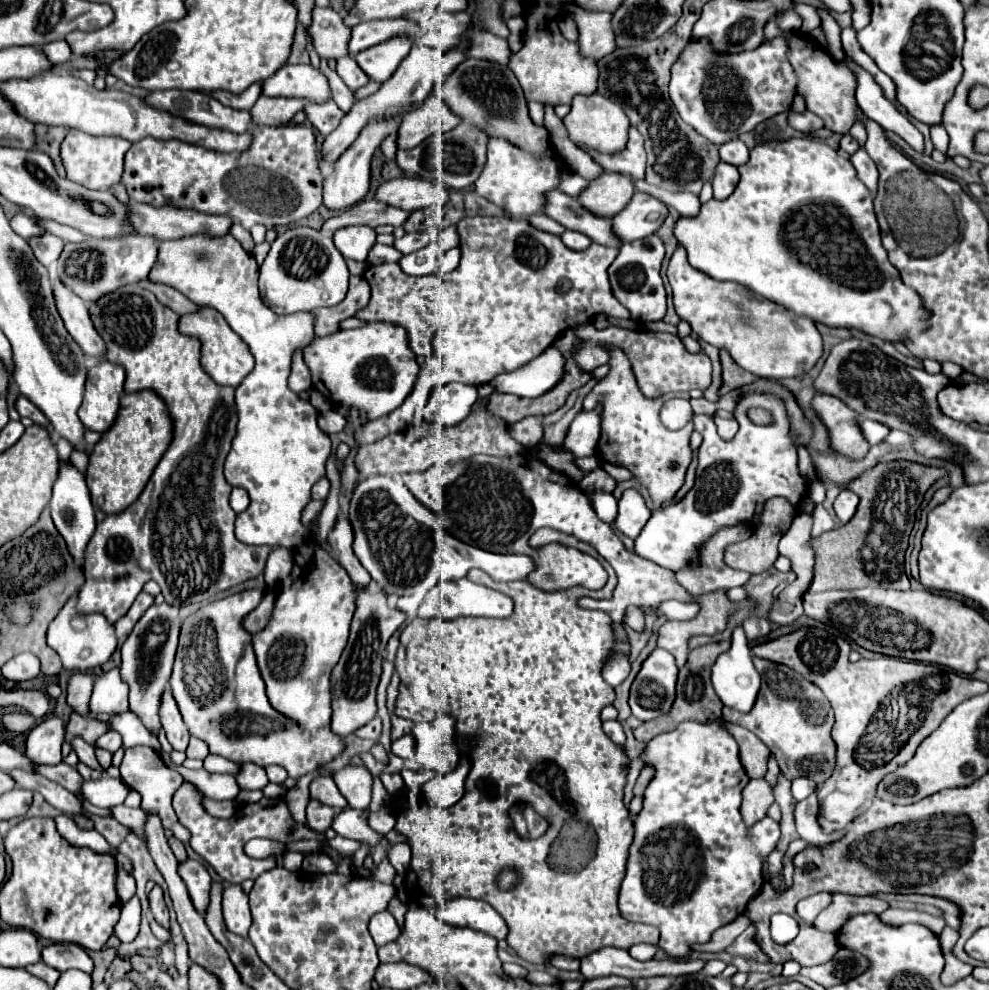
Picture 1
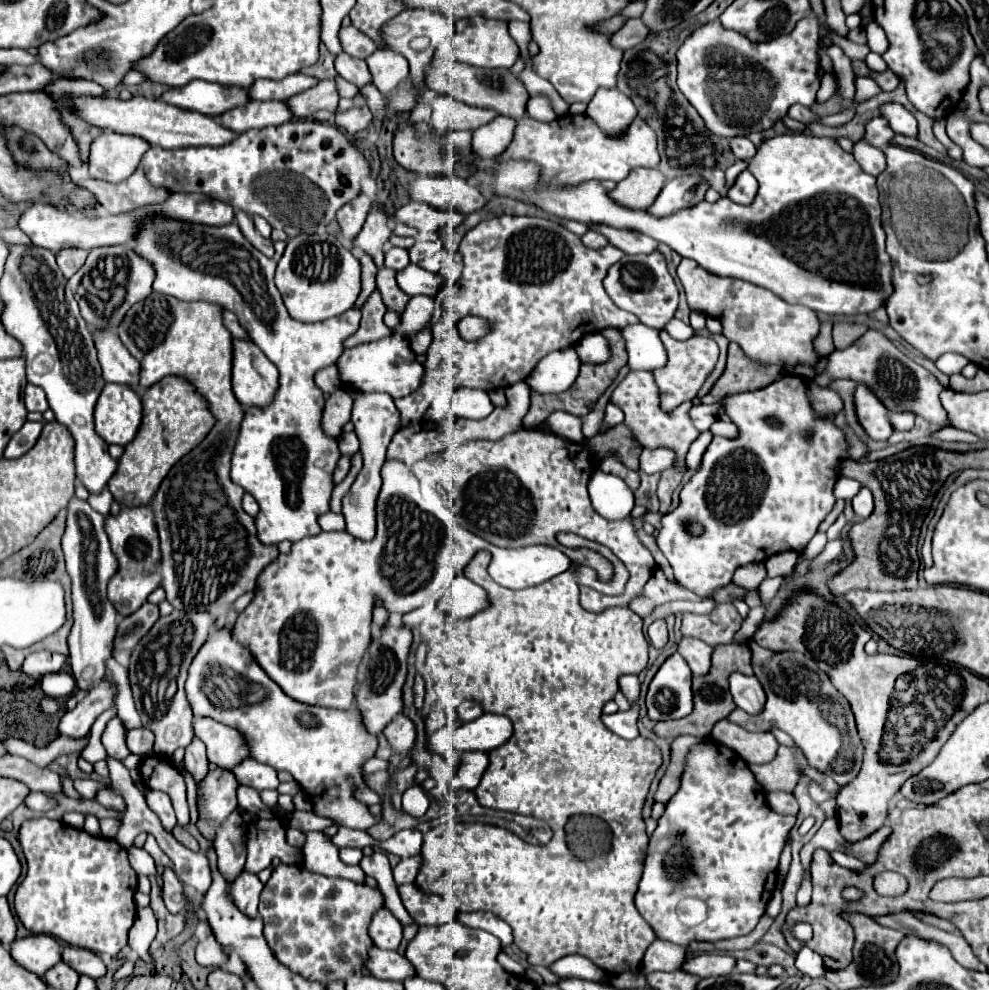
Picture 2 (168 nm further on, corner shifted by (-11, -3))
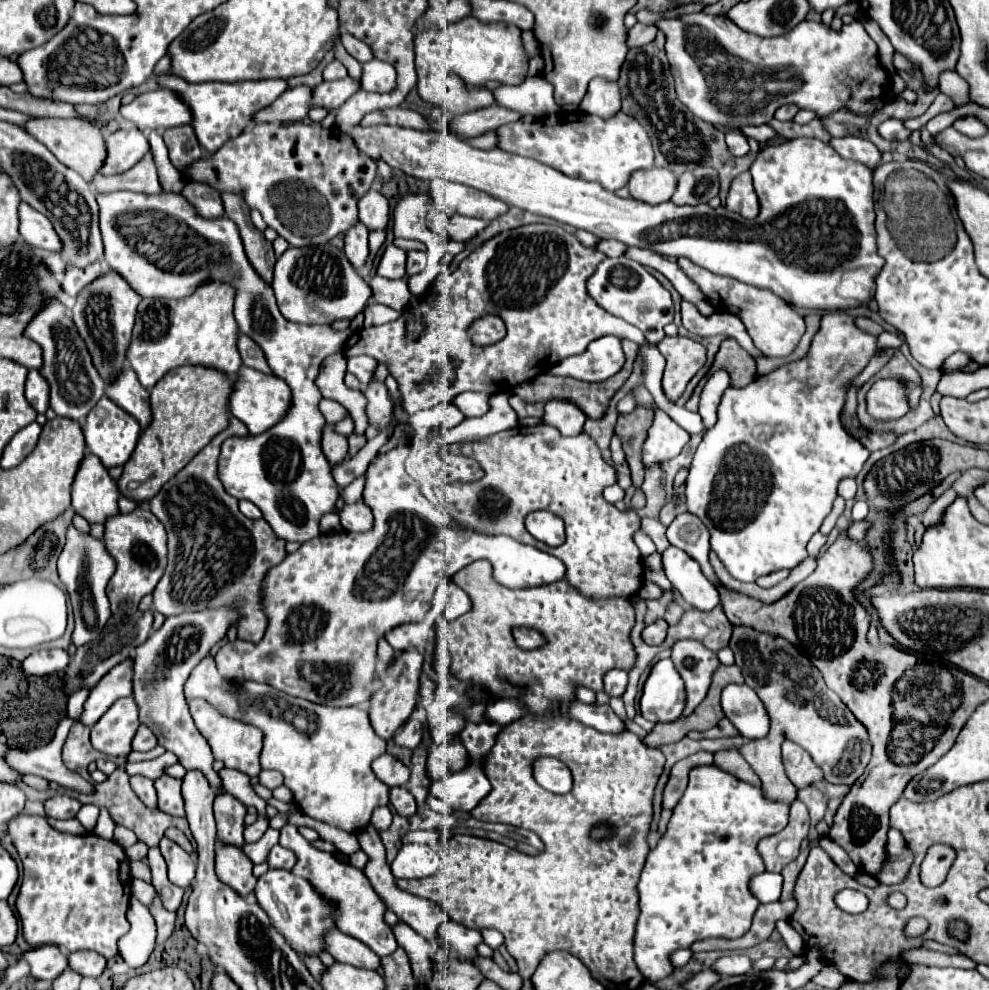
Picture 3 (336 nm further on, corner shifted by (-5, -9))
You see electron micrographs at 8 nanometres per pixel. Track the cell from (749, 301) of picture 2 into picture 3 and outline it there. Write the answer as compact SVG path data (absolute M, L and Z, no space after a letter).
M680 258L678 266L700 288L700 292L714 306L714 310L734 314L734 316L738 316L744 322L744 326L746 326L754 346L764 356L786 358L786 356L790 356L794 352L794 348L798 346L798 342L800 342L800 338L804 334L804 318L788 302L784 302L782 298L778 298L770 290L758 290L758 288L746 286L746 284L734 280L734 278L724 278L724 276L710 274L708 270L704 270L700 266L694 266L686 258Z

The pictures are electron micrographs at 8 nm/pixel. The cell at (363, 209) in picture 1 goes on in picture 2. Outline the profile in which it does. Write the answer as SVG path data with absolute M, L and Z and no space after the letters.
M410 202L396 210L396 220L420 232L438 232L440 228L456 228L464 220L464 214L438 210L424 202Z

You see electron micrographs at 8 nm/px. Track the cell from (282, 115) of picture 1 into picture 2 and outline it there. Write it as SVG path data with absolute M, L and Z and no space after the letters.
M320 80L314 88L308 88L288 100L288 106L296 118L310 118L318 110L334 112L338 106L338 88L334 80Z

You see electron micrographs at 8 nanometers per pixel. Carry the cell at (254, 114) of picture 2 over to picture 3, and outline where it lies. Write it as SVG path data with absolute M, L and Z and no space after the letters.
M308 86L290 88L290 90L286 90L286 94L276 98L276 102L272 106L258 110L252 118L258 124L262 124L262 122L280 122L280 124L298 122L310 110L310 96L312 96L312 90Z

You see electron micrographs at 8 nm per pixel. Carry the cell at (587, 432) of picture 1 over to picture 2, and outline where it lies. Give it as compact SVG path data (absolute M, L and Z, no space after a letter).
M608 404L606 406L606 418L604 418L604 430L614 426L614 424L620 424L620 422L624 422L622 410L616 404Z

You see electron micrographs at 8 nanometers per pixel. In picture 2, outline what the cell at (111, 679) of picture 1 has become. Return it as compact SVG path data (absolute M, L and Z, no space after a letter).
M114 708L106 710L102 716L98 716L96 724L94 724L92 730L90 730L90 740L88 740L87 746L81 752L81 757L92 764L102 760L102 758L106 758L106 750L104 750L104 746L100 744L100 736L102 736L102 732L104 732L106 722L108 722L114 714L116 714Z

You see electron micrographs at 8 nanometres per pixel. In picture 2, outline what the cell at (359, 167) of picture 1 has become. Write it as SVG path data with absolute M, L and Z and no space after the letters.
M360 194L356 200L352 200L350 204L342 206L338 210L336 220L338 220L338 224L342 228L342 234L348 242L352 242L358 236L370 208L372 208L372 200L366 194Z

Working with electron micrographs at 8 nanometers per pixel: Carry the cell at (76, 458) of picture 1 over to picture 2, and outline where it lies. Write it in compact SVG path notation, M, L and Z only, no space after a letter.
M104 489L99 495L91 494L87 501L95 511L108 515L114 497L108 489Z

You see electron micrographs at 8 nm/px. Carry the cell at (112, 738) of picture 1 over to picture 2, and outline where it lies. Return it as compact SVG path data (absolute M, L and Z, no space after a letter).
M132 728L128 730L126 744L132 754L148 754L154 746L154 736L148 728Z

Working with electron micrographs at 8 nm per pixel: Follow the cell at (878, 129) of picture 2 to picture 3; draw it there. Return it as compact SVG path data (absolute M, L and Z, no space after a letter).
M886 120L878 126L878 134L884 140L906 140L910 136L910 130L906 130L900 120Z

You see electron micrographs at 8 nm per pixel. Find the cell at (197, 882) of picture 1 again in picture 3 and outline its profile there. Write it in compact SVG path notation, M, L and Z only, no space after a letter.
M168 838L160 840L160 852L168 864L170 882L180 888L192 886L194 874L196 874L196 860L192 860L192 856L188 852L184 852L176 842L172 842Z

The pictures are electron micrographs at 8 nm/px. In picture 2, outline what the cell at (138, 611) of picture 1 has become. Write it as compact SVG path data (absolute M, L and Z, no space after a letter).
M146 602L140 610L136 610L130 616L124 616L118 624L118 632L116 632L116 640L114 640L114 654L122 652L122 650L132 650L140 638L154 626L154 622L158 620L158 606Z

